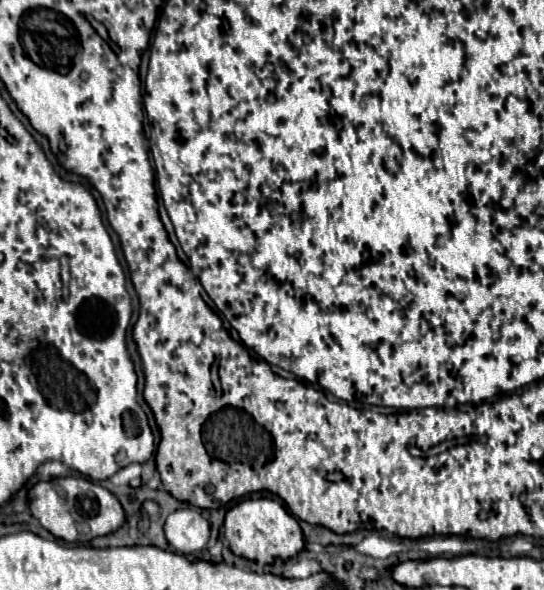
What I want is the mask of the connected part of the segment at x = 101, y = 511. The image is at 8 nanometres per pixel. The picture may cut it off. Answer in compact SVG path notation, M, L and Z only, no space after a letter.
M55 477L51 481L37 481L27 493L31 515L55 537L63 541L91 541L93 537L113 533L123 523L123 507L117 497L85 477Z

